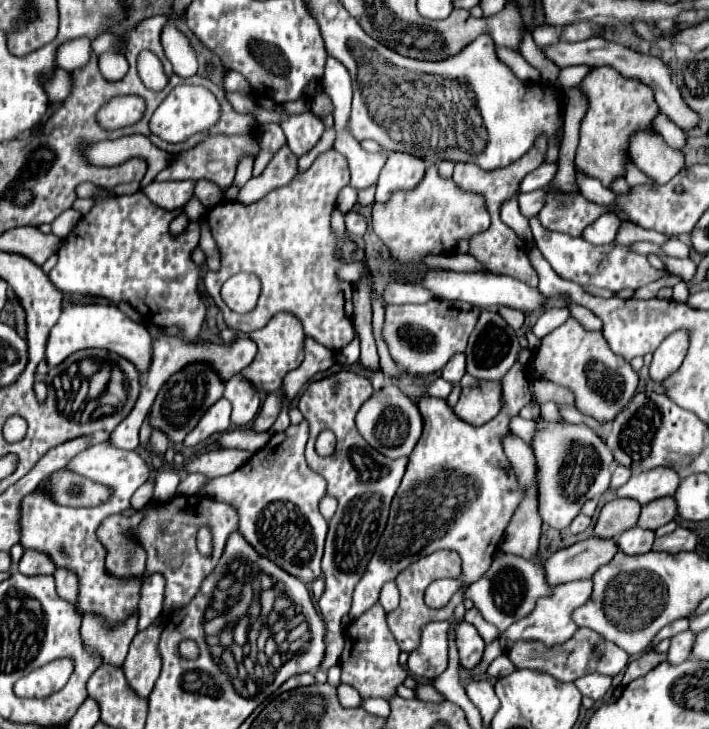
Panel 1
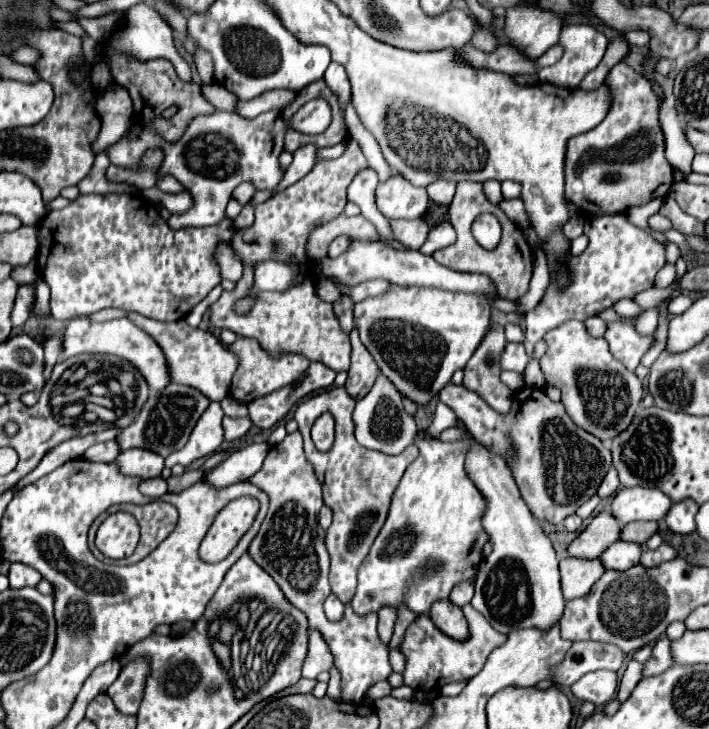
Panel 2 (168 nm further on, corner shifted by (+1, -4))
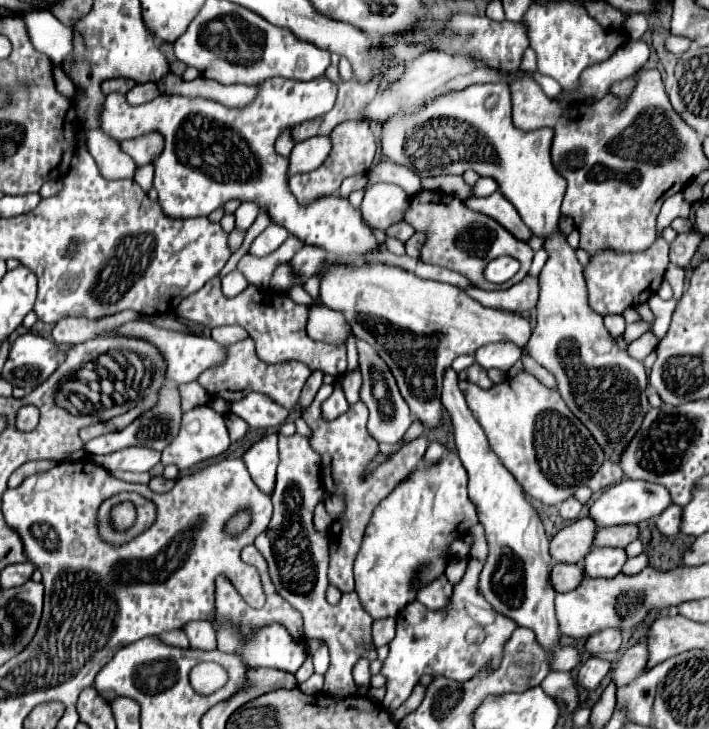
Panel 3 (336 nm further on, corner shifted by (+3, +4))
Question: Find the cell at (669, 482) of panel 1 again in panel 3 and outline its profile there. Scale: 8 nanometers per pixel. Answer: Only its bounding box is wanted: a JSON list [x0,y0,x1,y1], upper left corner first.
[588,479,672,529]

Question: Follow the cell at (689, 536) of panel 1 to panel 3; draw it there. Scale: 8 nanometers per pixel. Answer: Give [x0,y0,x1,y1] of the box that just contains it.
[620,555,648,575]

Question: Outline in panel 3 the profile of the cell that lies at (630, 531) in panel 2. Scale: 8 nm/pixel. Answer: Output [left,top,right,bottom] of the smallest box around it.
[594,525,638,547]

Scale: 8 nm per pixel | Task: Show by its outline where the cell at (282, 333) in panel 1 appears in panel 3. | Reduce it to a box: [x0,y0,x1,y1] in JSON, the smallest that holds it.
[196,339,312,409]

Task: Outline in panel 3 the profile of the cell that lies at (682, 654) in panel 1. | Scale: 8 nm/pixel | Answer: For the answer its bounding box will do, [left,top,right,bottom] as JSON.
[610,643,646,689]

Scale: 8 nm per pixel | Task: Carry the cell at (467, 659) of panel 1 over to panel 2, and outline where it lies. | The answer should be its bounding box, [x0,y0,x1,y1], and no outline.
[430,601,470,643]

